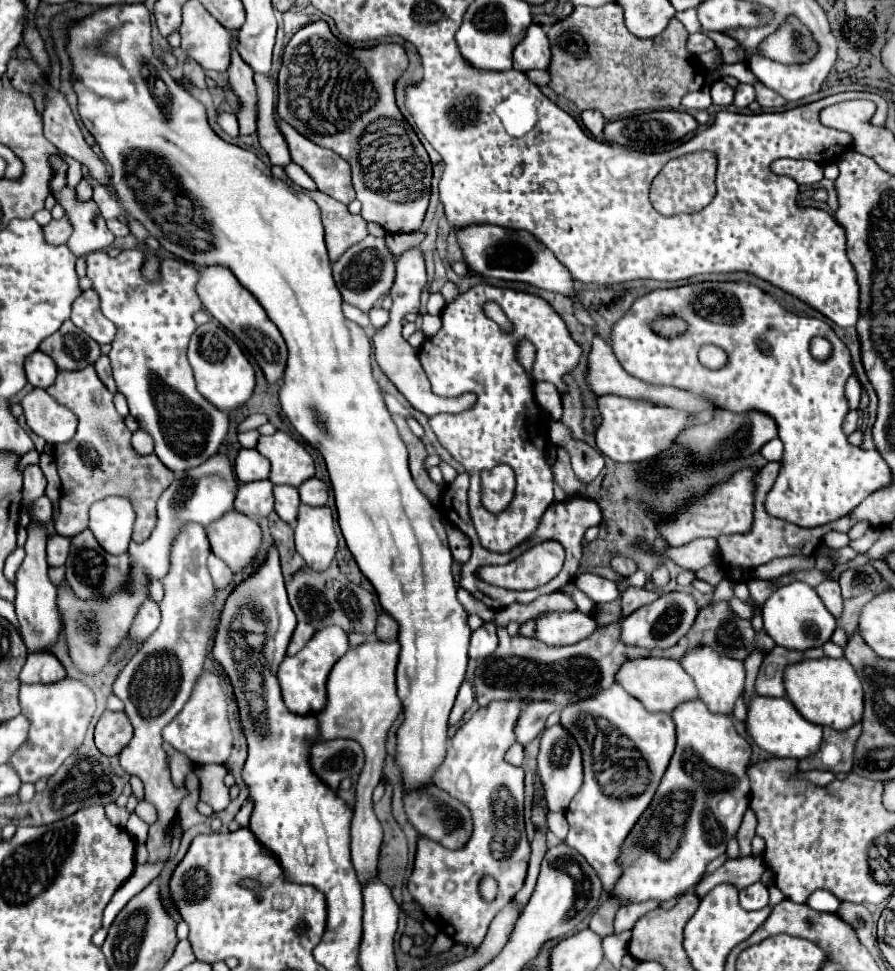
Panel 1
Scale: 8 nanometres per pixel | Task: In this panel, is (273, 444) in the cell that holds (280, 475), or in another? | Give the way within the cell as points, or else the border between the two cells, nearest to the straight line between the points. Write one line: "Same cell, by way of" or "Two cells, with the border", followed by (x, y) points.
Same cell, by way of (277, 460)

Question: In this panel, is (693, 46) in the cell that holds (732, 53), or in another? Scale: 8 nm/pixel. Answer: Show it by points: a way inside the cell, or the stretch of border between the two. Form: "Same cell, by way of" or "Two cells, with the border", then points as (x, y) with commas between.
Two cells, with the border (700, 31), (702, 33), (705, 33), (708, 37), (711, 37), (714, 40), (715, 48)

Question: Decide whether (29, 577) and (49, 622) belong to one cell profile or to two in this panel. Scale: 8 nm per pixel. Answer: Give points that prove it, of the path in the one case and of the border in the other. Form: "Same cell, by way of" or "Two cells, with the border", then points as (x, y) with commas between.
Same cell, by way of (39, 600)

